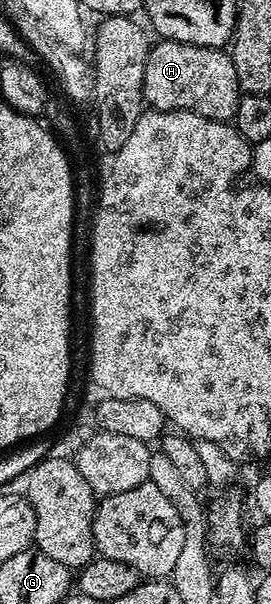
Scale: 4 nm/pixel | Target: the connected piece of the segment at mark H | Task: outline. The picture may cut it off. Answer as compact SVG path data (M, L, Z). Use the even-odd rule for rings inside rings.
M161 39L154 42L146 59L142 93L155 111L194 111L208 119L229 121L236 116L243 94L233 56L219 47L200 47Z

